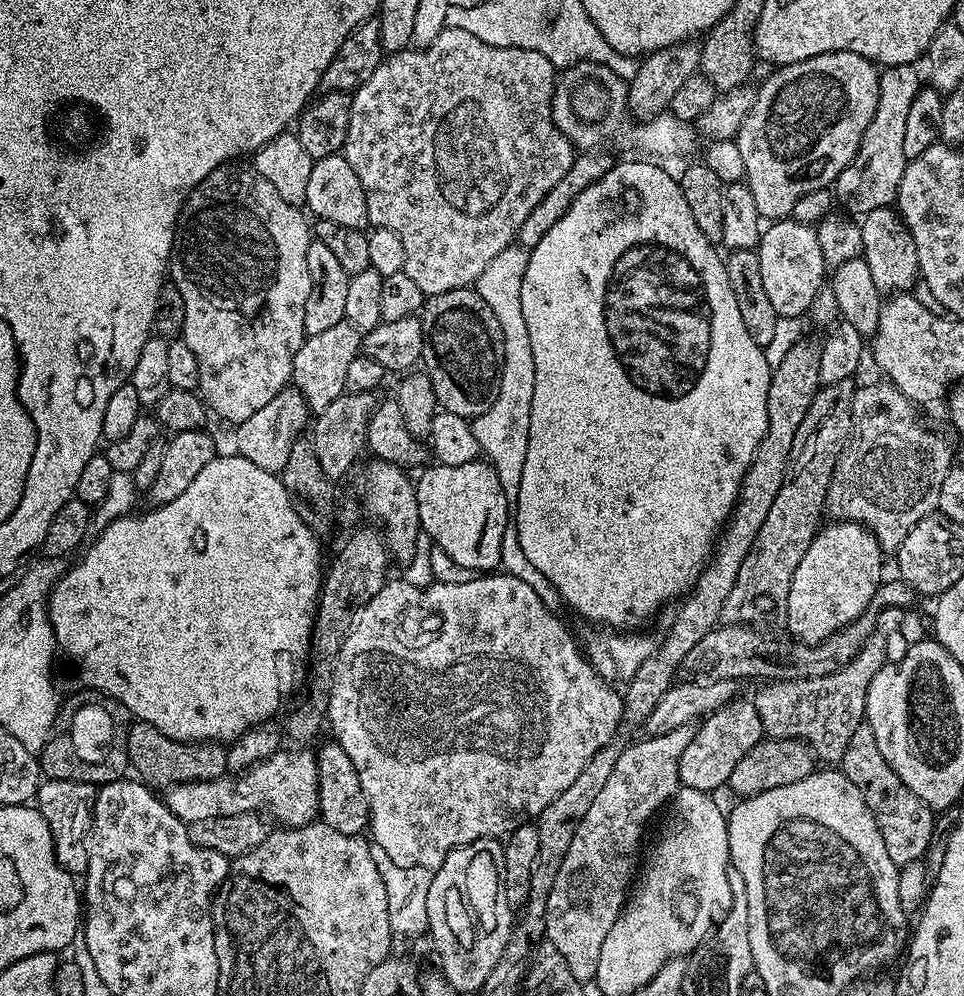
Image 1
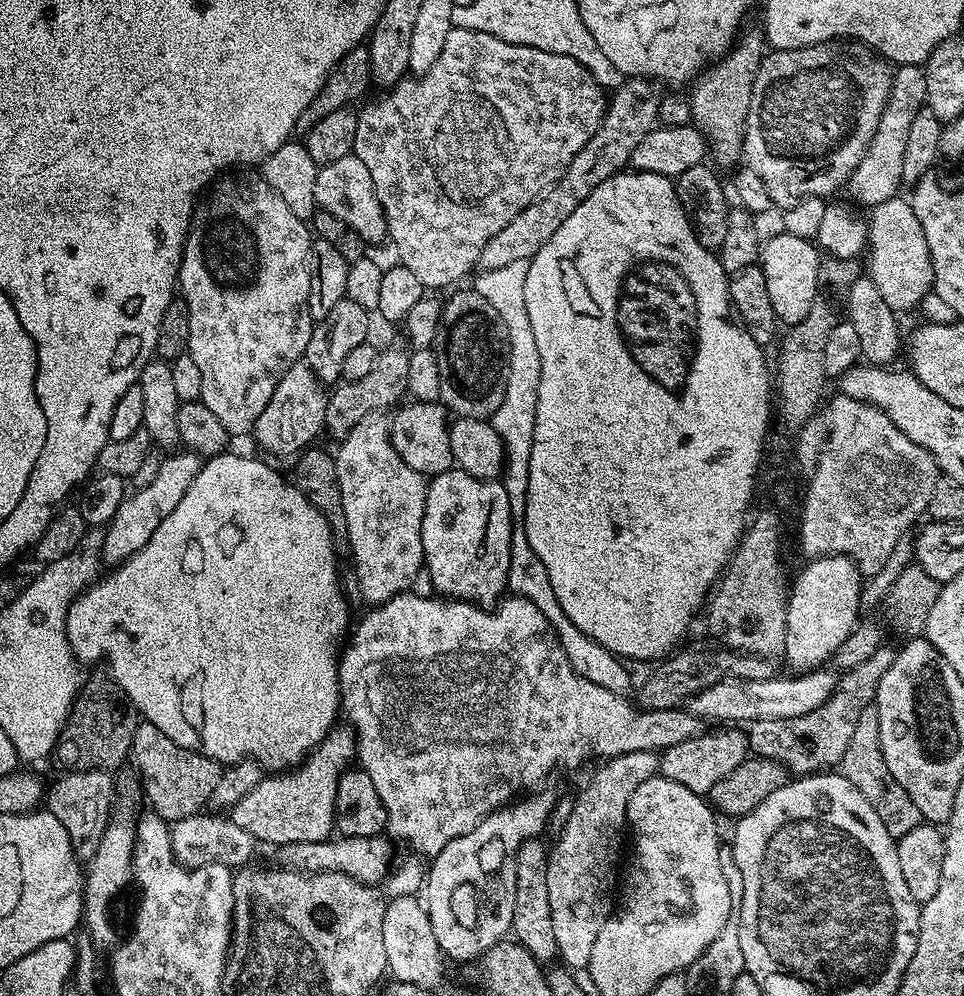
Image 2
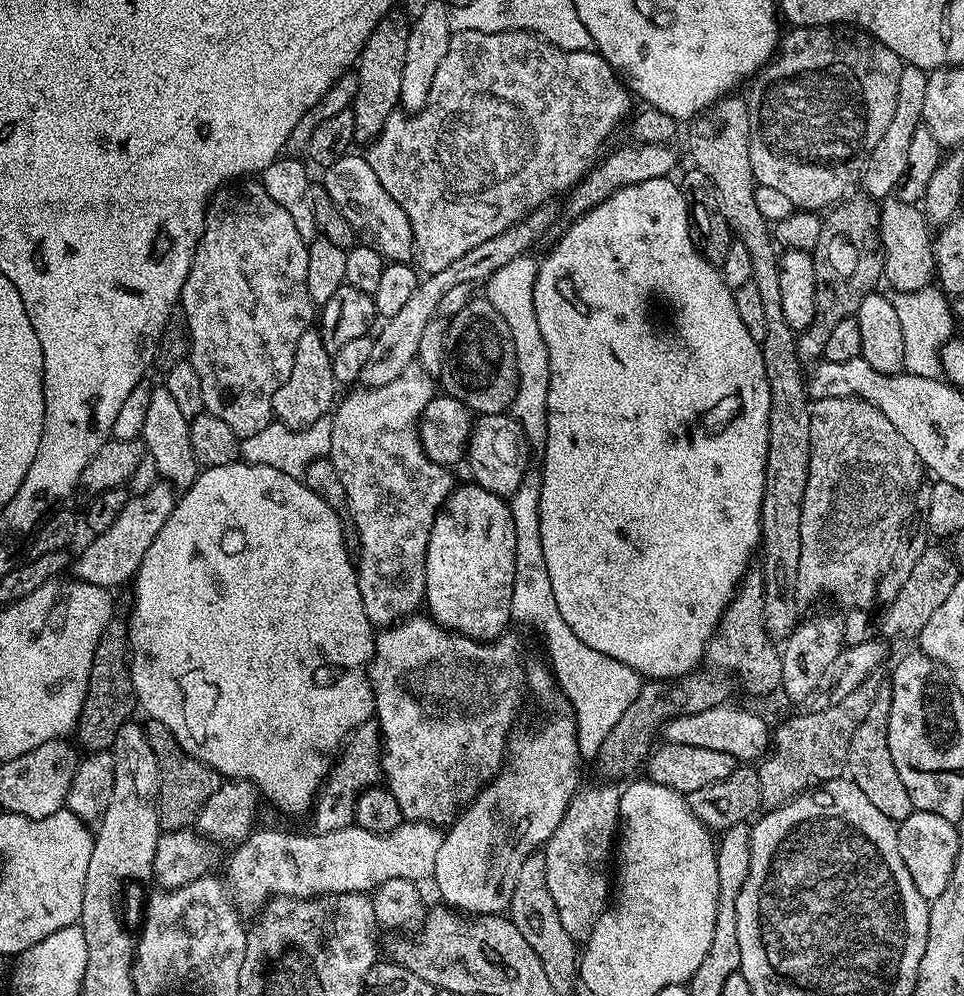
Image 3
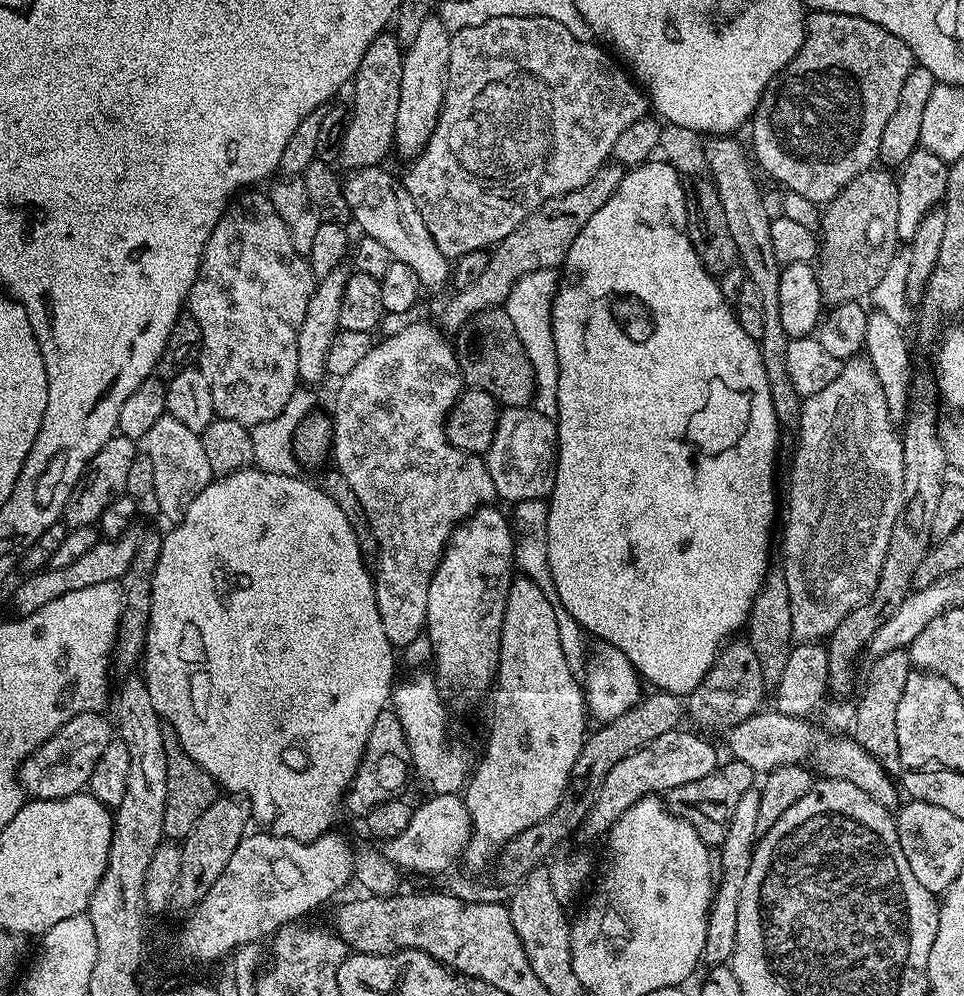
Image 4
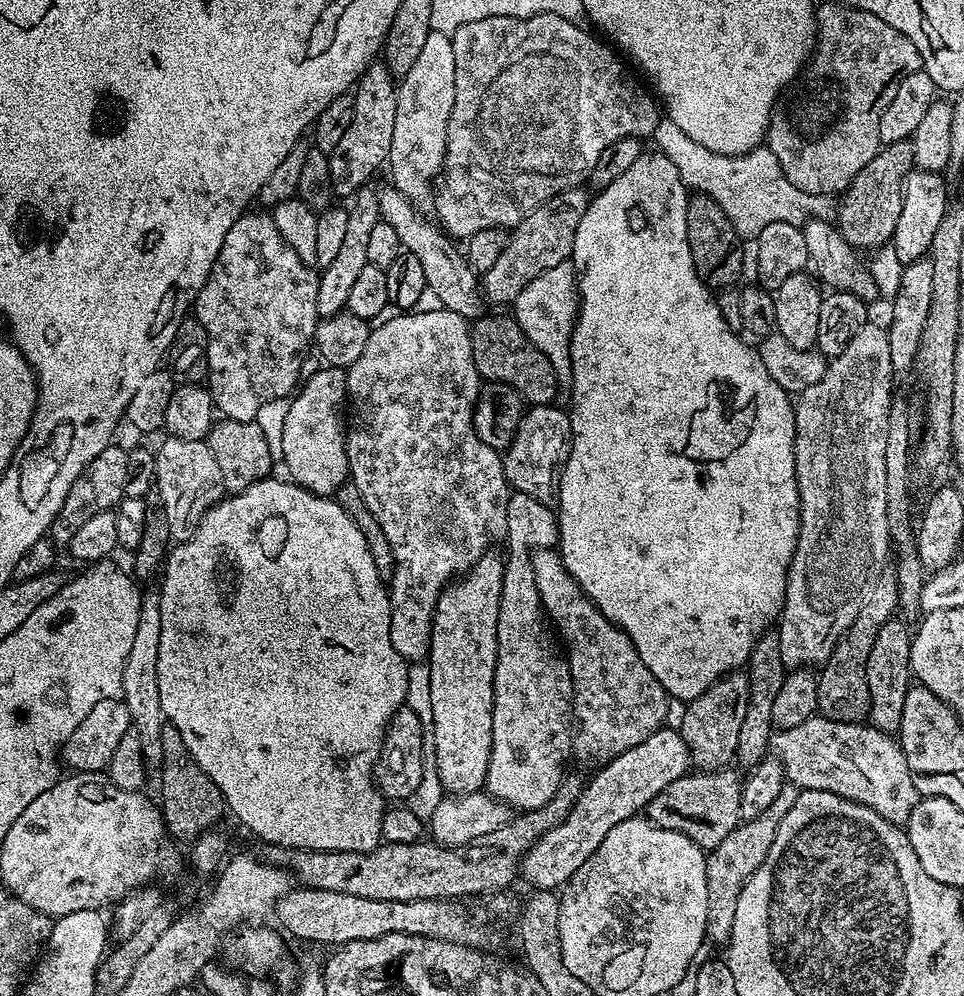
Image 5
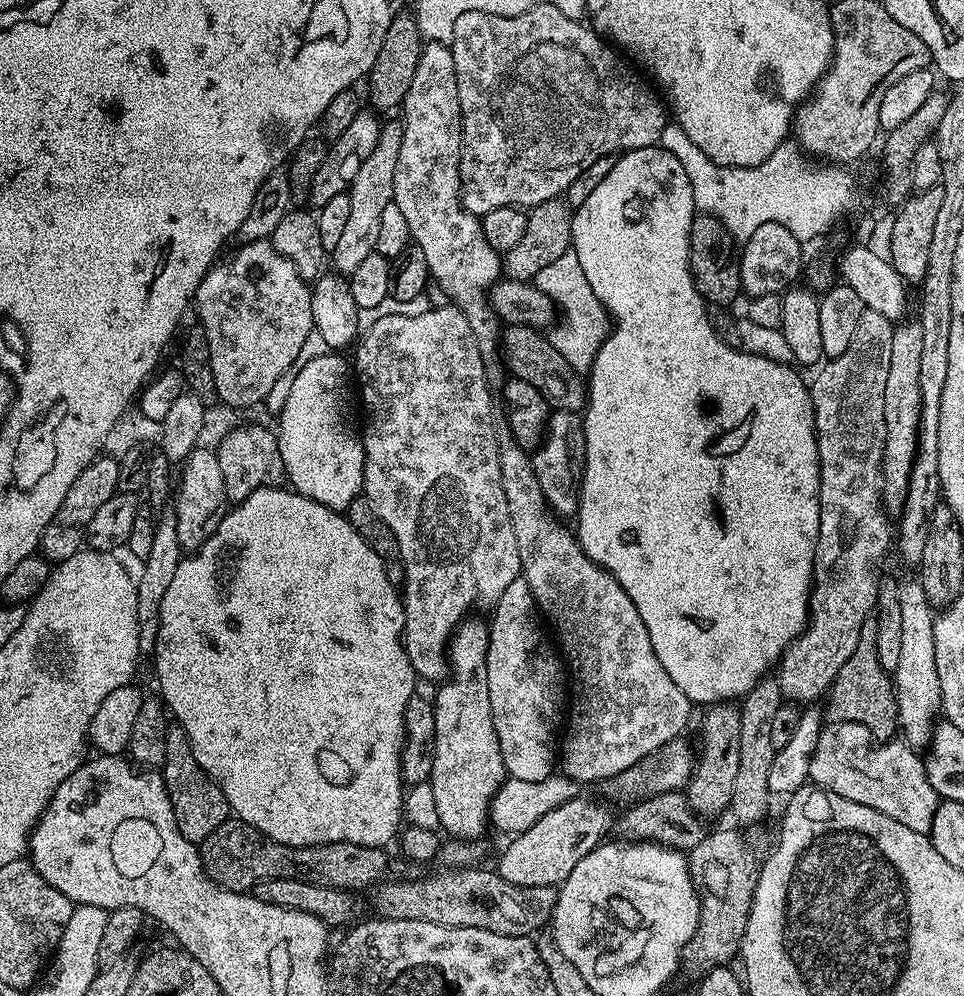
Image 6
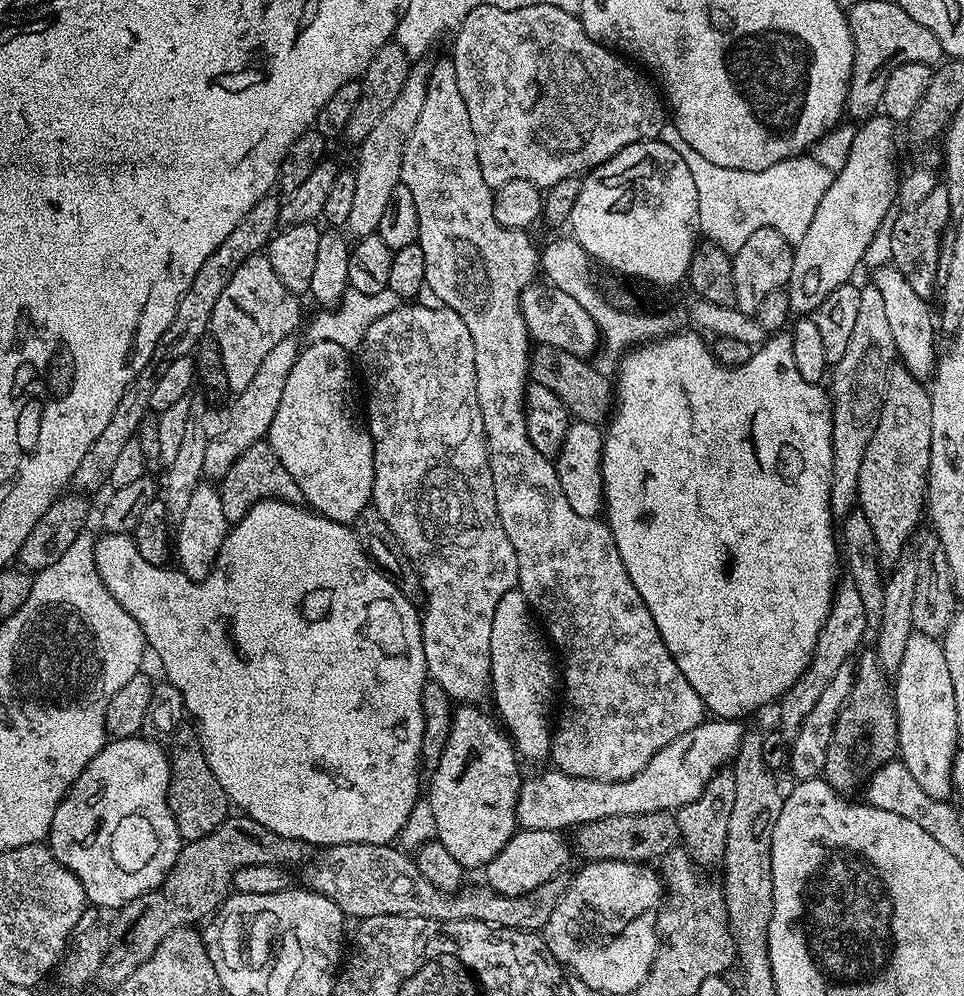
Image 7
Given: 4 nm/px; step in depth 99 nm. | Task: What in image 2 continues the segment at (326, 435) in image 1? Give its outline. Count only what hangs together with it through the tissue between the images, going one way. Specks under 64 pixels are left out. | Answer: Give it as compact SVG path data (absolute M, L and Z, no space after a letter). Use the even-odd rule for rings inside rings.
M388 348L379 353L374 362L374 370L366 374L366 378L347 381L343 385L344 392L332 392L328 397L324 427L327 435L343 438L354 430L362 421L369 419L373 414L380 414L383 408L390 404L395 405L401 395L408 391L408 352L400 348Z

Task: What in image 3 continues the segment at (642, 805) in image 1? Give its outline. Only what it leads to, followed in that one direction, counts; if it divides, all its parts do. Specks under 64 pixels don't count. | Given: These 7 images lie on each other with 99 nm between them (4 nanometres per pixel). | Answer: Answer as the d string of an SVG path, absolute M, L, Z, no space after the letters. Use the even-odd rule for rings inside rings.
M612 782L600 783L604 784L592 784L589 788L584 786L577 791L564 811L562 822L558 822L558 830L554 830L554 834L550 834L550 838L542 846L546 858L546 886L550 886L550 898L554 898L554 906L558 906L558 918L566 934L577 942L587 940L593 922L599 918L610 900L608 860L610 864L614 856L614 841L618 836L621 789L615 788L612 785L615 783Z

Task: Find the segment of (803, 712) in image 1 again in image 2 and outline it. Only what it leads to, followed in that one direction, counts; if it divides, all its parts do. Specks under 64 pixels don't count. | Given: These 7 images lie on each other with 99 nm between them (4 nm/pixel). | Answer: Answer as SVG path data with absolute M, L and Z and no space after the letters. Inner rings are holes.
M882 646L862 662L862 666L847 669L836 681L836 691L832 697L818 710L810 710L808 714L781 720L753 720L747 725L749 749L757 757L766 760L777 760L797 777L819 774L837 767L846 754L846 746L850 746L850 737L854 734L854 726L858 718L876 699L876 691L882 682L882 674L890 670L896 661L897 649Z

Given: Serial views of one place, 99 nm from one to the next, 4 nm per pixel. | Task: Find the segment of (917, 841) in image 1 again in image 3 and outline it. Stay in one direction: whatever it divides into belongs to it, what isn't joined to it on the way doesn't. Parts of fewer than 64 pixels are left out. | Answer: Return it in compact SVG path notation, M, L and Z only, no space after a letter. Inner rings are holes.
M878 694L868 703L868 713L856 724L854 738L850 738L846 772L858 786L858 790L866 794L866 798L877 810L882 810L886 818L899 822L906 819L914 809L910 802L910 794L906 794L906 786L902 786L902 778L898 778L894 758L890 758L888 711L891 701L891 695Z

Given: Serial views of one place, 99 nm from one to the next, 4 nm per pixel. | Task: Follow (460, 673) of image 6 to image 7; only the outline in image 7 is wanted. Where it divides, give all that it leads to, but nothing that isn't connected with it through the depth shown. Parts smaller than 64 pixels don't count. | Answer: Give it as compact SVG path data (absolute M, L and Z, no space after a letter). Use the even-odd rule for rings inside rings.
M460 706L455 709L442 758L438 766L431 769L432 785L426 788L430 810L434 810L436 839L442 842L442 846L446 846L446 850L450 850L450 854L454 854L454 858L458 858L466 870L483 869L518 830L516 802L522 783L521 761L511 739L502 731L497 717L487 716L482 709L480 706Z

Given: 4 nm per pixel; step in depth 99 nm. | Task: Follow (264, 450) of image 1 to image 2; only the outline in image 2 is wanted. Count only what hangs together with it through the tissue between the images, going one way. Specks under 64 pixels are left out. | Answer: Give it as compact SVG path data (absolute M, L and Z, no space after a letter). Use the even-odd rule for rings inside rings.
M298 362L282 374L282 382L274 390L270 402L266 402L266 410L258 414L258 422L254 429L254 437L268 452L276 456L288 456L299 453L309 447L319 432L325 431L324 419L329 393L325 385L310 370L310 366Z

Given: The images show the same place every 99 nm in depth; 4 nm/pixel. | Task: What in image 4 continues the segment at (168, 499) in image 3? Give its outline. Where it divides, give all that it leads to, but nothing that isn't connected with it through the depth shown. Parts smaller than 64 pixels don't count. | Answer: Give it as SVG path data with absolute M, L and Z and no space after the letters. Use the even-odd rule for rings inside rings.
M132 530L122 538L116 540L106 540L100 538L97 544L78 562L73 562L70 566L61 569L51 567L43 568L40 572L34 572L23 577L24 581L16 588L16 593L12 596L12 608L17 617L34 614L34 610L42 610L46 602L54 602L54 598L62 598L62 594L70 594L70 590L82 590L85 586L98 586L98 582L119 581L124 576L130 562L133 561L134 552L137 549L139 535Z

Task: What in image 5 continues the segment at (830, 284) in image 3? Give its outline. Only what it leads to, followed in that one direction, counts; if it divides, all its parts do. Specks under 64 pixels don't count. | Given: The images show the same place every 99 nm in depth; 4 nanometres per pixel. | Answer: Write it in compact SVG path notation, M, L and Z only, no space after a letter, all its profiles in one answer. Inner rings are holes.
M911 139L883 145L874 154L874 158L870 158L870 162L866 162L866 166L858 170L858 174L842 194L841 200L844 201L840 204L838 227L846 243L857 250L877 250L891 241L894 226L898 226L898 213L902 210L904 183L913 170L914 146Z

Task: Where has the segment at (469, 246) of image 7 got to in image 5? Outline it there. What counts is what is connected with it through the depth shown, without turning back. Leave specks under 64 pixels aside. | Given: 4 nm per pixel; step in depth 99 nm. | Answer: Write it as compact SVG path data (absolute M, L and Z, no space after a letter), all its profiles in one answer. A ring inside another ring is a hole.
M429 31L422 51L410 74L399 77L394 114L394 138L386 172L392 175L391 187L413 204L424 206L434 196L434 185L441 175L448 149L450 110L454 110L454 46L447 32ZM556 548L535 549L532 561L542 606L562 644L564 639L572 675L572 756L584 764L603 766L665 727L670 697L642 662L632 639L610 623L574 582Z

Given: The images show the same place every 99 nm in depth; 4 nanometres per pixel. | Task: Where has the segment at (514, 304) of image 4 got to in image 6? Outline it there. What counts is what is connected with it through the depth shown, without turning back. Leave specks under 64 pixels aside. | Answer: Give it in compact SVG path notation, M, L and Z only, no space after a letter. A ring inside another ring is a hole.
M569 250L559 255L554 262L538 270L534 281L538 290L552 299L558 309L558 319L547 329L548 341L566 358L568 365L578 373L587 374L602 342L610 331L610 317L602 306L598 294L590 290L590 282L586 282L586 274L582 274L582 265L578 263L578 254Z

